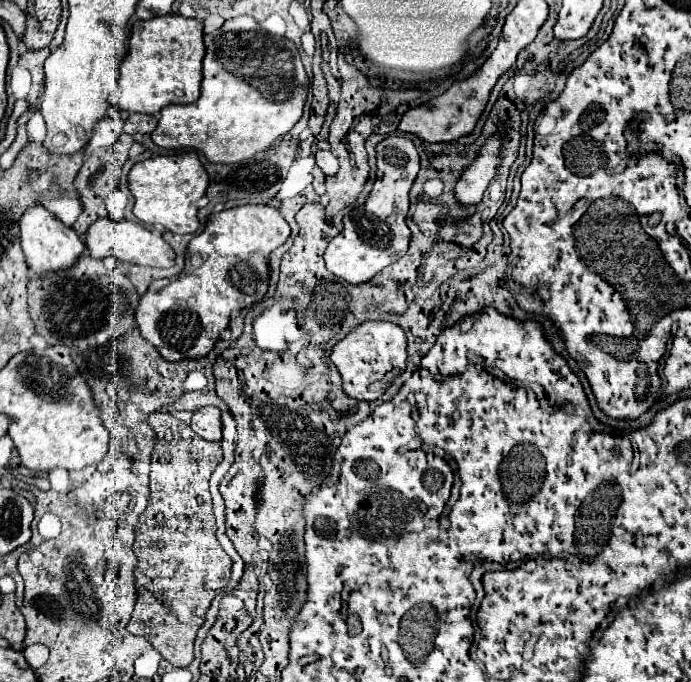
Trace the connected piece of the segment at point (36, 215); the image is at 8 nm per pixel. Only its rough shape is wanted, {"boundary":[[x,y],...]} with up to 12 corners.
{"boundary":[[43,206],[21,216],[21,248],[37,278],[85,254],[73,228]]}

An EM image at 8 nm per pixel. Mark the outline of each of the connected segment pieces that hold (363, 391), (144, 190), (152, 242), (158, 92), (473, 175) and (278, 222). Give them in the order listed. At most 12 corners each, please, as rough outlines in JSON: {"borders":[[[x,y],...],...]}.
{"borders":[[[365,322],[331,352],[343,390],[377,400],[405,370],[407,338]],[[193,150],[137,162],[133,214],[199,228],[209,176]],[[99,218],[87,230],[93,258],[169,268],[173,248],[141,224]],[[137,20],[119,106],[159,114],[199,98],[203,24]],[[493,136],[455,184],[463,206],[479,204],[499,166],[501,138]],[[277,208],[211,214],[137,326],[165,360],[211,352],[263,300]]]}

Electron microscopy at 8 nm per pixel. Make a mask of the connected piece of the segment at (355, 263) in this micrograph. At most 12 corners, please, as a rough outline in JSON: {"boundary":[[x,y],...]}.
{"boundary":[[377,144],[377,180],[325,250],[357,286],[407,252],[419,152]]}

